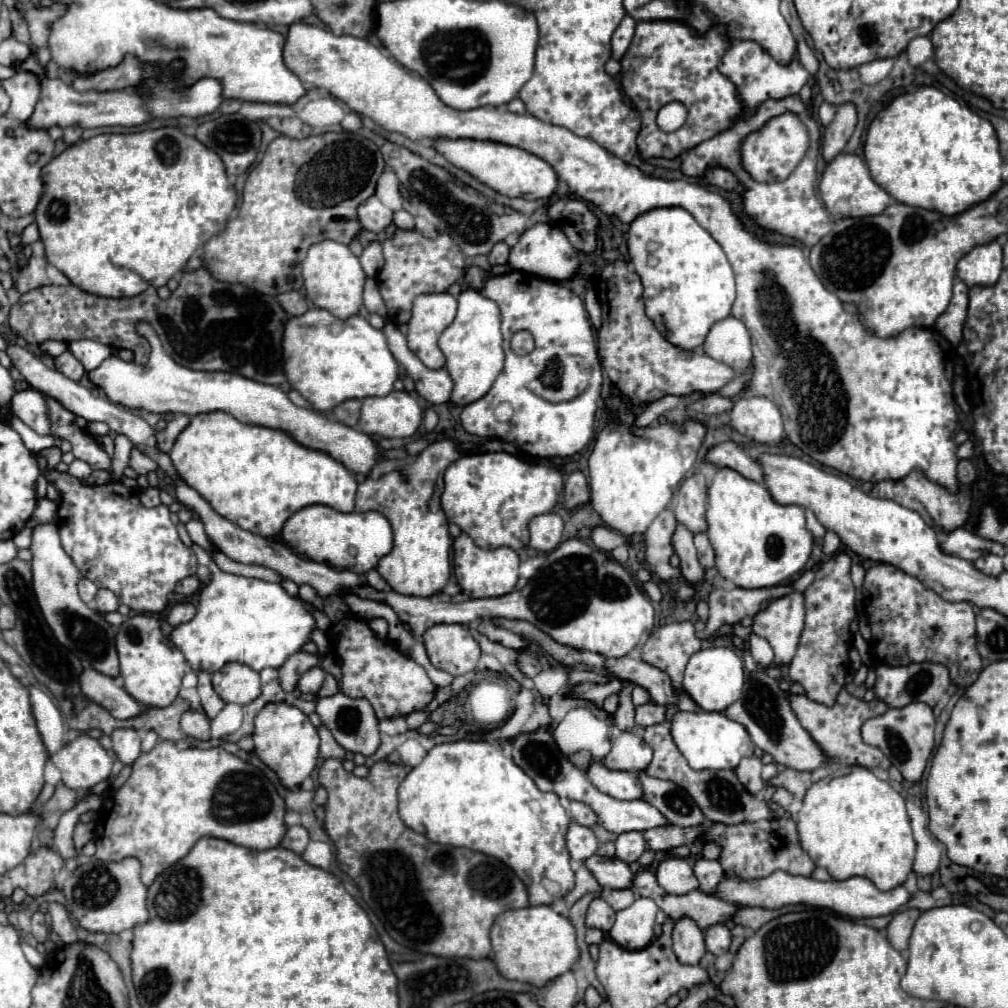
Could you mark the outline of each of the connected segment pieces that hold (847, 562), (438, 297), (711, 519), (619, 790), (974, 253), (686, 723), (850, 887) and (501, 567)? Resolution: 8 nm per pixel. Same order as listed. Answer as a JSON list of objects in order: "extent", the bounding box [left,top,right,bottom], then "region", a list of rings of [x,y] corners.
[{"extent":[789,552,855,706],"region":[[[843,552],[831,556],[817,572],[813,584],[805,590],[805,628],[801,634],[801,644],[795,654],[795,658],[789,664],[789,678],[793,682],[799,682],[805,688],[805,694],[809,700],[833,706],[837,700],[837,694],[845,686],[845,674],[849,670],[849,624],[855,618],[855,586],[851,580],[851,558]]]},{"extent":[407,292,457,368],"region":[[[447,292],[423,294],[415,298],[411,320],[407,322],[409,350],[427,366],[443,368],[445,356],[437,346],[441,332],[455,320],[457,298]]]},{"extent":[707,468,813,588],"region":[[[719,468],[713,484],[707,490],[709,508],[707,508],[707,536],[715,550],[715,568],[727,580],[731,580],[739,588],[773,588],[781,586],[793,578],[797,578],[813,548],[813,536],[805,526],[805,510],[801,506],[781,506],[767,492],[765,484],[747,480],[739,476],[735,470]]]},{"extent":[587,762,643,800],"region":[[[591,762],[587,770],[589,780],[595,784],[597,790],[609,794],[617,800],[639,800],[643,798],[643,786],[635,772],[619,772],[609,770],[599,762]]]},{"extent":[957,240,1003,286],"region":[[[997,240],[975,246],[957,264],[957,276],[967,286],[989,286],[995,284],[1001,274],[1003,248]]]},{"extent":[671,712,755,770],"region":[[[677,712],[671,722],[671,736],[693,770],[735,770],[741,758],[755,752],[747,728],[723,712]]]},{"extent":[713,870,909,918],"region":[[[775,870],[767,878],[757,878],[757,880],[745,880],[739,876],[725,876],[717,890],[713,892],[715,898],[721,898],[725,902],[733,902],[739,906],[751,906],[751,908],[767,908],[767,910],[777,910],[783,906],[791,904],[807,904],[807,906],[817,906],[817,908],[829,908],[837,914],[849,916],[849,918],[873,918],[873,916],[887,916],[893,914],[899,906],[903,906],[909,900],[909,892],[903,886],[897,886],[889,892],[881,892],[869,882],[867,878],[853,876],[847,880],[829,880],[829,882],[819,882],[815,878],[807,876],[793,876],[783,870]]]},{"extent":[453,532,519,598],"region":[[[461,532],[453,542],[453,564],[455,576],[465,594],[471,598],[491,598],[491,596],[505,596],[517,584],[517,570],[519,570],[519,556],[511,548],[495,548],[483,550],[479,548],[465,532]]]}]

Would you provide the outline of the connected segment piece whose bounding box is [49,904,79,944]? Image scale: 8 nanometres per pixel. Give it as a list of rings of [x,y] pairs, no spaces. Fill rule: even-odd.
[[[49,904],[49,916],[51,916],[51,926],[63,940],[63,944],[75,944],[79,942],[77,932],[67,916],[67,910],[61,904]]]

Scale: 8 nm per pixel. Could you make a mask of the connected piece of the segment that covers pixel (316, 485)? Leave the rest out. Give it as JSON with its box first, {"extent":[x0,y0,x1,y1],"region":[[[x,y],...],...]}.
{"extent":[169,412,357,538],"region":[[[209,412],[193,416],[191,424],[179,434],[179,440],[175,440],[175,446],[169,454],[179,476],[183,476],[183,480],[191,488],[195,488],[215,508],[215,512],[241,526],[243,530],[265,538],[277,536],[283,524],[305,506],[323,504],[339,512],[353,512],[355,508],[357,480],[343,464],[333,460],[329,454],[309,450],[297,444],[285,432],[241,424],[227,412]]]}

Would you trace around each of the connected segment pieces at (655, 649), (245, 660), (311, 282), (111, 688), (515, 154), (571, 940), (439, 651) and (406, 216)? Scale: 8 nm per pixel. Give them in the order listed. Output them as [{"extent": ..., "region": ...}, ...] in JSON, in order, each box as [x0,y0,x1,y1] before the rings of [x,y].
[{"extent":[641,622,701,692],"region":[[[675,622],[655,628],[641,646],[641,660],[669,674],[673,690],[683,692],[683,672],[689,658],[701,650],[701,640],[695,636],[693,624]]]},{"extent":[169,546,315,674],"region":[[[193,546],[193,552],[197,562],[209,568],[213,580],[201,590],[193,620],[179,624],[169,634],[169,640],[183,652],[191,670],[213,674],[229,662],[239,662],[261,672],[263,668],[279,668],[287,656],[301,650],[315,628],[315,620],[299,598],[291,598],[281,584],[221,572],[211,554],[199,546]]]},{"extent":[303,240,365,320],"region":[[[323,240],[319,244],[313,244],[303,260],[303,280],[307,298],[317,308],[329,310],[333,316],[339,316],[341,320],[355,316],[363,306],[365,272],[361,270],[359,258],[345,244],[333,240]]]},{"extent":[81,670,145,720],"region":[[[83,670],[81,690],[89,700],[101,704],[105,710],[111,712],[111,716],[115,716],[119,720],[135,718],[145,712],[143,706],[139,702],[135,702],[123,688],[115,686],[113,678],[105,676],[97,670]]]},{"extent":[435,140,559,200],"region":[[[437,140],[435,148],[455,166],[463,168],[471,176],[475,176],[485,186],[491,186],[499,194],[509,198],[525,198],[525,200],[549,200],[559,186],[559,176],[543,158],[497,142],[479,142],[479,140]]]},{"extent":[491,906,579,988],"region":[[[527,906],[521,910],[505,910],[503,914],[497,916],[497,920],[491,928],[491,944],[493,944],[493,952],[495,952],[493,962],[501,976],[505,976],[507,980],[529,982],[539,988],[545,986],[549,980],[561,976],[563,972],[571,970],[571,964],[579,958],[573,924],[567,918],[563,918],[561,914],[553,912],[551,906]]]},{"extent":[423,624,481,676],"region":[[[437,624],[423,634],[423,644],[435,668],[453,676],[473,672],[481,656],[469,628],[461,624]]]},{"extent":[393,210,415,230],"region":[[[405,210],[395,212],[393,222],[395,222],[395,226],[397,226],[399,230],[413,230],[413,228],[415,228],[415,218],[413,218],[409,212],[405,212]]]}]

